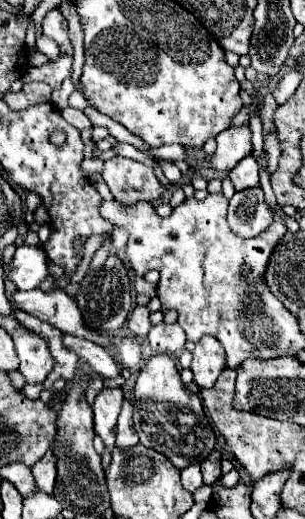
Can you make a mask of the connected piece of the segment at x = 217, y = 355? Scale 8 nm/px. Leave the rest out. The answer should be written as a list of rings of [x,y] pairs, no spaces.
[[[204,335],[198,343],[194,353],[194,361],[192,361],[192,373],[194,373],[194,383],[200,389],[212,387],[216,383],[216,379],[220,377],[222,369],[226,367],[226,355],[224,349],[220,347],[220,343],[210,337]]]

